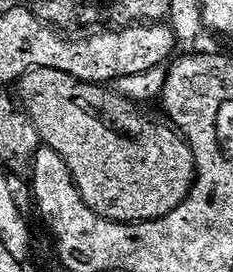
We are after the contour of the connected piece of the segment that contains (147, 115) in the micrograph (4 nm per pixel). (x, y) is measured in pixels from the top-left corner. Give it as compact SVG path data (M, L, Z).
M32 66L29 72L25 72L25 76L19 78L17 89L19 89L17 101L29 116L29 120L33 120L34 126L37 127L40 143L53 152L57 152L57 156L61 156L61 160L65 160L65 168L69 168L75 186L81 192L81 200L85 200L87 207L97 217L106 218L108 222L125 222L128 224L152 222L158 218L169 216L169 212L176 210L189 196L191 186L195 183L193 152L186 140L183 139L183 135L162 113L159 113L160 115L154 114L151 108L137 102L130 102L128 98L115 93L114 89L108 88L106 85L82 82L73 76L69 76L69 72L57 72L57 68L37 68Z

